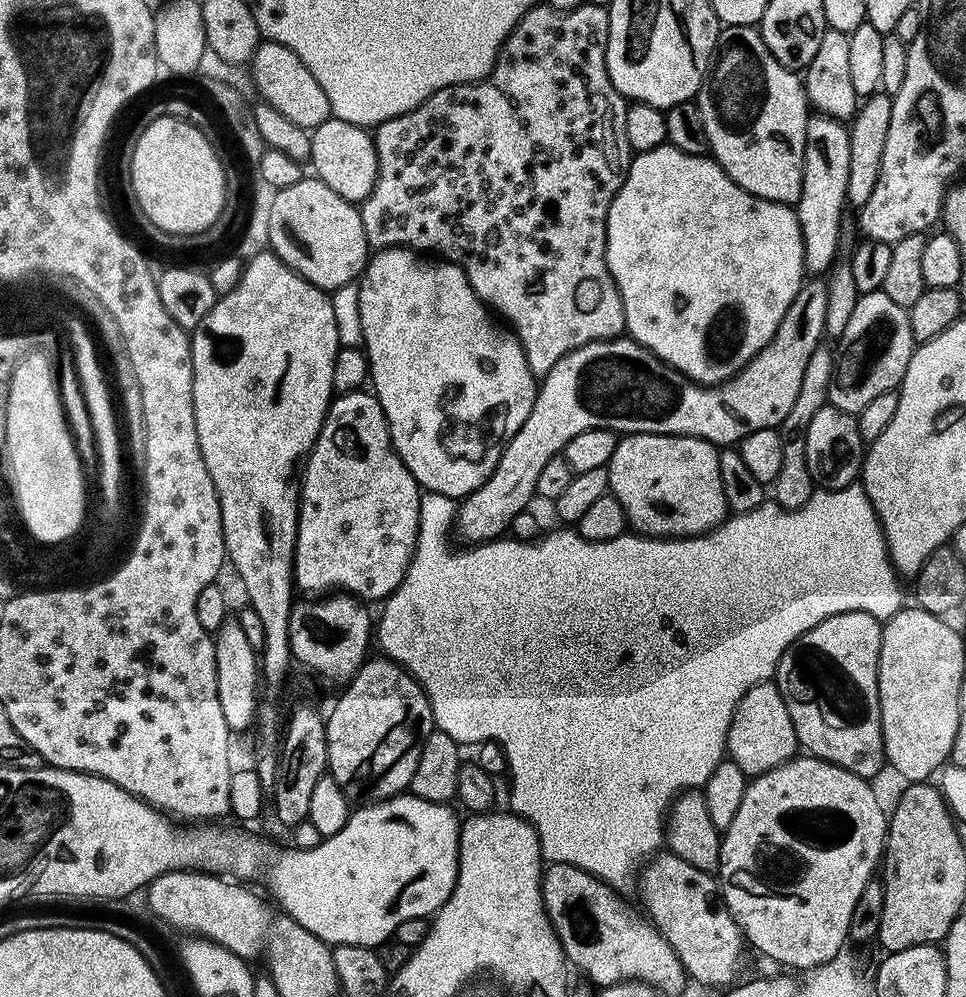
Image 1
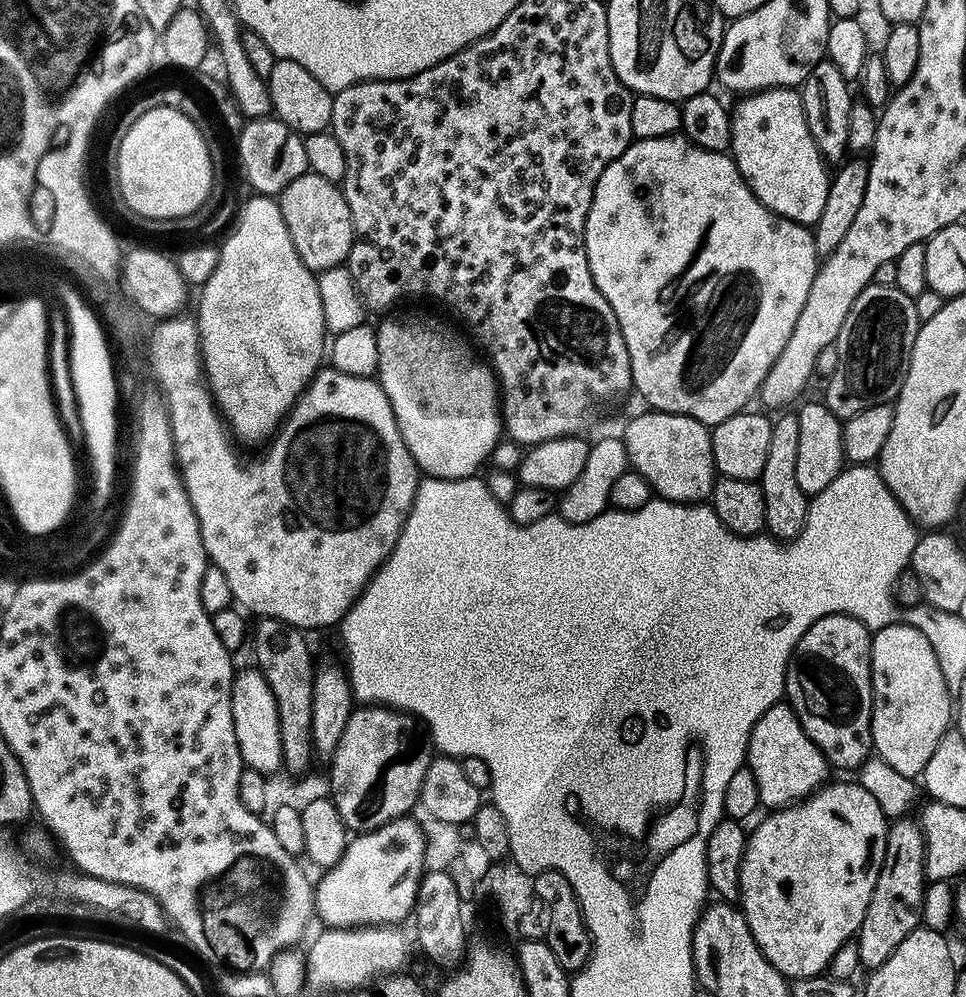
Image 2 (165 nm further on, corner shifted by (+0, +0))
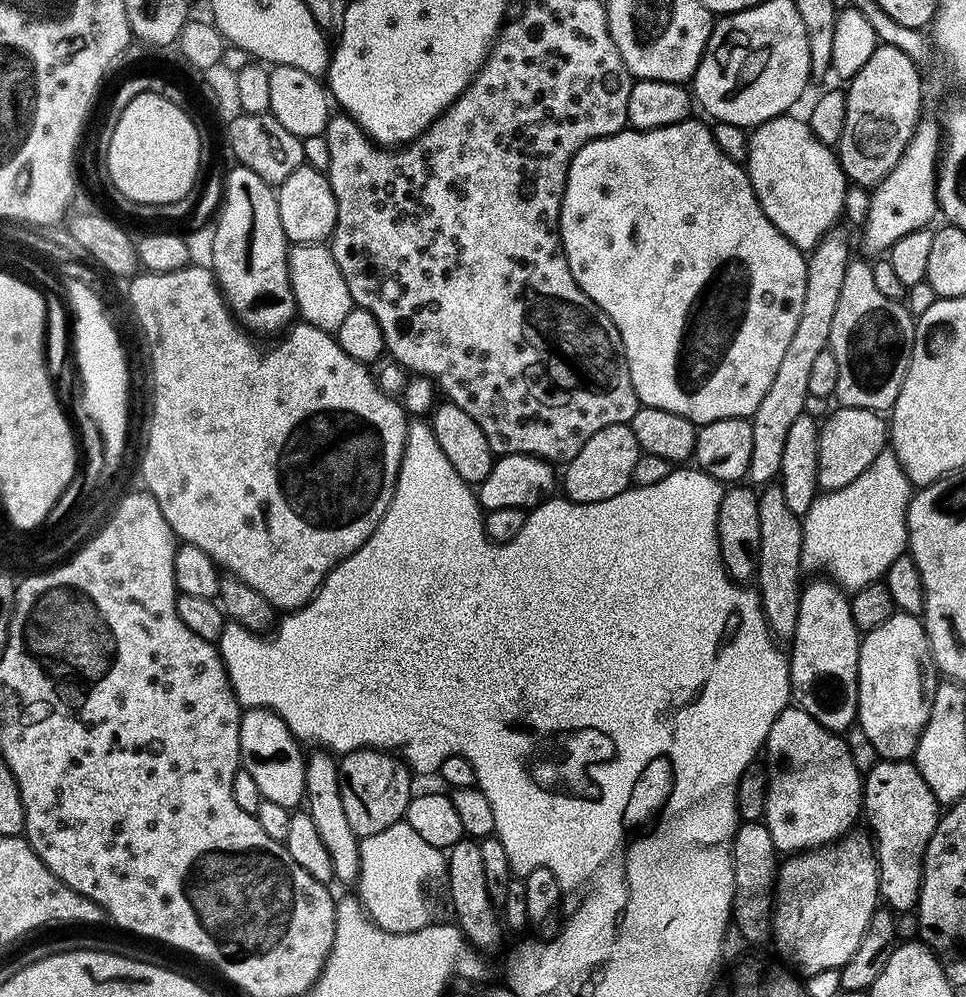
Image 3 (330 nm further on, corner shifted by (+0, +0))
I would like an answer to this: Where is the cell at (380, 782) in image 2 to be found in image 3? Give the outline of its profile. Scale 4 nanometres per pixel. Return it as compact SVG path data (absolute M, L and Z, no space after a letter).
M372 748L345 753L340 765L340 789L342 804L350 828L360 839L378 834L387 826L399 823L404 817L412 799L411 769L397 755L380 752Z

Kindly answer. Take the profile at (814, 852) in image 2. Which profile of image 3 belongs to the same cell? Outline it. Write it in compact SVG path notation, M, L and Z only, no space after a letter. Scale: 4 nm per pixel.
M856 835L843 836L811 852L789 855L776 873L771 939L776 940L777 950L789 960L789 965L804 968L805 977L818 970L840 969L850 962L878 907L876 849L867 835Z

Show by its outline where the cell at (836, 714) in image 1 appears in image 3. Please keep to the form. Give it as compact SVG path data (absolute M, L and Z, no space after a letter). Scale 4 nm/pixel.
M823 578L817 584L803 585L798 606L798 622L790 641L790 659L788 662L788 677L792 683L791 699L810 718L817 720L832 732L847 733L848 729L857 723L858 717L858 658L860 657L860 642L862 633L856 628L851 616L851 602L845 589L831 579Z

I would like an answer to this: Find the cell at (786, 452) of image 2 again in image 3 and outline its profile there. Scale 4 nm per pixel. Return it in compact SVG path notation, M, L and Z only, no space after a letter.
M768 486L759 493L758 523L762 533L758 565L758 591L764 605L764 617L773 637L780 642L791 641L798 622L798 606L802 591L800 563L805 563L804 526L801 517L786 506L786 498L778 486Z

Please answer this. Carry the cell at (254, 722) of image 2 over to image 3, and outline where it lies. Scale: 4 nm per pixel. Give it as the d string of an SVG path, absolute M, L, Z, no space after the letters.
M249 708L241 715L240 729L238 730L238 746L240 747L240 767L243 771L254 778L254 783L258 786L261 797L276 802L280 806L292 810L304 799L304 783L306 774L304 773L305 753L300 753L302 749L301 741L297 740L293 732L282 722L278 714L274 714L268 708Z

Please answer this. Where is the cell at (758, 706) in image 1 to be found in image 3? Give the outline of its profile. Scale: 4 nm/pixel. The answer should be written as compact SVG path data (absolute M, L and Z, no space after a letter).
M789 706L774 718L774 726L770 726L770 734L762 749L768 755L768 793L766 794L766 810L763 824L770 830L770 838L774 838L777 853L795 854L811 852L832 844L843 836L849 835L852 828L862 816L864 803L864 785L858 766L854 766L854 758L850 758L847 739L841 733L832 732L822 726L806 710L798 706Z

